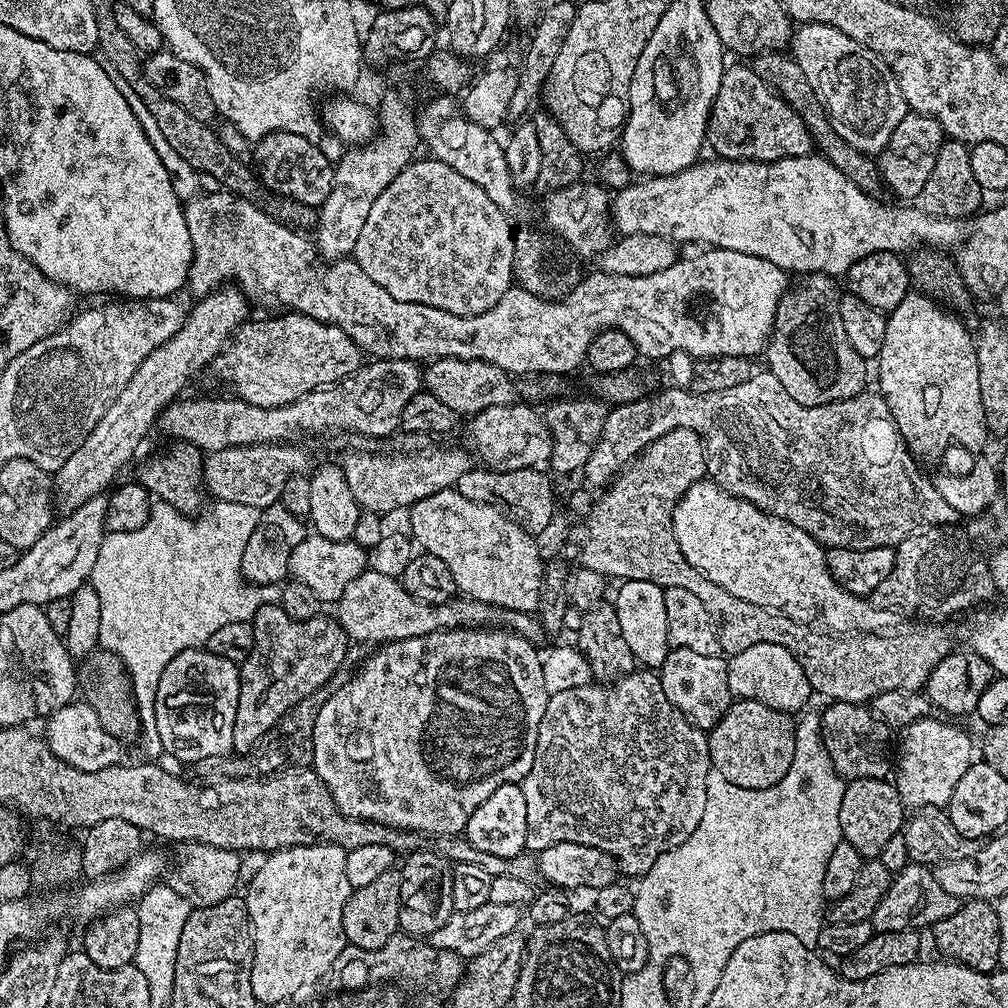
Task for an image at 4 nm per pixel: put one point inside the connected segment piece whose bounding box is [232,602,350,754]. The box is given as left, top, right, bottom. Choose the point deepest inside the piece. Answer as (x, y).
(291, 658)

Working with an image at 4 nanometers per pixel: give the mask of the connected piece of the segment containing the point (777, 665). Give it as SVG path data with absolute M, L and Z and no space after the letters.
M770 642L750 646L750 650L742 650L731 656L728 660L728 681L733 697L757 700L774 710L789 714L799 713L805 707L803 704L807 702L808 696L813 695L812 683L806 678L798 658L794 658L786 646L774 646Z

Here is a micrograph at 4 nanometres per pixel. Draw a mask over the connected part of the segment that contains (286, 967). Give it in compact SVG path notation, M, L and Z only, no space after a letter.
M295 844L292 848L281 848L279 852L274 852L263 857L264 865L252 876L252 881L248 884L248 896L246 903L248 905L248 926L252 929L252 968L250 969L250 986L256 999L257 1005L280 1004L283 1000L288 1000L291 996L299 994L303 988L308 988L311 984L316 984L325 979L331 973L334 962L338 954L346 947L344 931L342 930L342 910L350 898L354 889L346 878L346 858L348 857L346 849L342 846L333 844Z

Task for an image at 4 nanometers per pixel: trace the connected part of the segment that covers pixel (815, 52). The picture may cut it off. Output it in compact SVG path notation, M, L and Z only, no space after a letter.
M800 24L790 41L790 52L798 66L802 66L806 82L810 82L810 86L816 91L816 96L828 113L828 121L832 123L834 131L860 152L883 152L884 147L890 142L890 134L894 134L894 126L898 126L898 122L902 122L902 118L910 110L900 89L900 83L896 81L892 72L892 65L878 54L874 54L874 50L854 42L846 34L842 34L842 30L829 24Z

